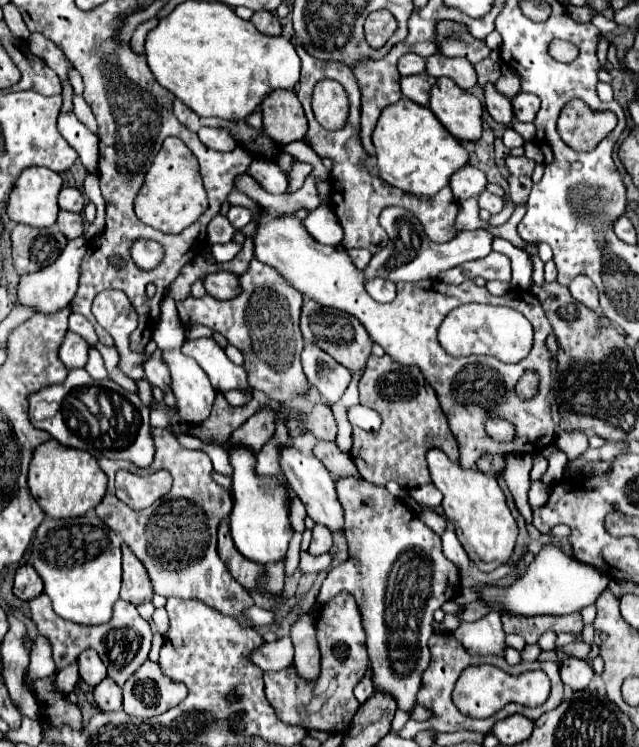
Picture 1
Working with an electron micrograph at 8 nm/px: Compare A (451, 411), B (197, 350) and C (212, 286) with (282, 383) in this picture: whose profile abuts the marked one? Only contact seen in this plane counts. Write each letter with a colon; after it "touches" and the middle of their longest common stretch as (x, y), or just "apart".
A: touches (280, 275)
B: touches (246, 376)
C: touches (231, 297)

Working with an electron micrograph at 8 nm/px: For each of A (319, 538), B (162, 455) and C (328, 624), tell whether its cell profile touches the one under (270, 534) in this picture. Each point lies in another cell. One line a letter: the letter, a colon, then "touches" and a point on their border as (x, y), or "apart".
A: apart
B: touches (232, 504)
C: apart

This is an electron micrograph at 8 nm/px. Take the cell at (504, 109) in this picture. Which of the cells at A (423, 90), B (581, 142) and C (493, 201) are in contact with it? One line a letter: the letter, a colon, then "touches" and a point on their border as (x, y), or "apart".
A: apart
B: apart
C: apart

